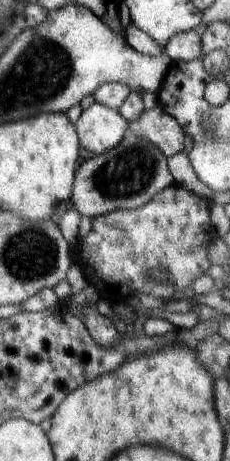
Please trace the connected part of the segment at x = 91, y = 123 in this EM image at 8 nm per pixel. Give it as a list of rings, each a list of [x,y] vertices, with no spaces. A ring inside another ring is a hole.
[[[93,103],[82,110],[74,125],[81,146],[100,155],[121,144],[129,123],[117,110]]]

